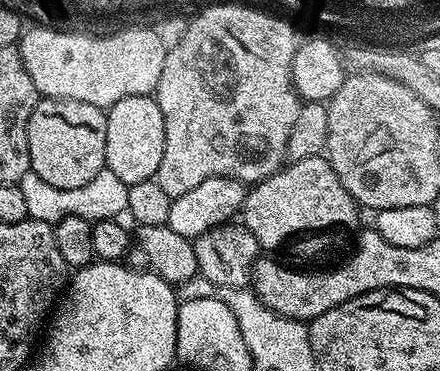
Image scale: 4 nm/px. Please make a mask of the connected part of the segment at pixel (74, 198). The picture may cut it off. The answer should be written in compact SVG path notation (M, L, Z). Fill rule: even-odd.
M107 168L97 173L88 184L76 189L59 190L41 180L33 170L27 171L18 185L28 206L28 218L43 220L52 225L62 220L64 215L85 217L91 222L116 218L124 214L128 207L129 185Z

